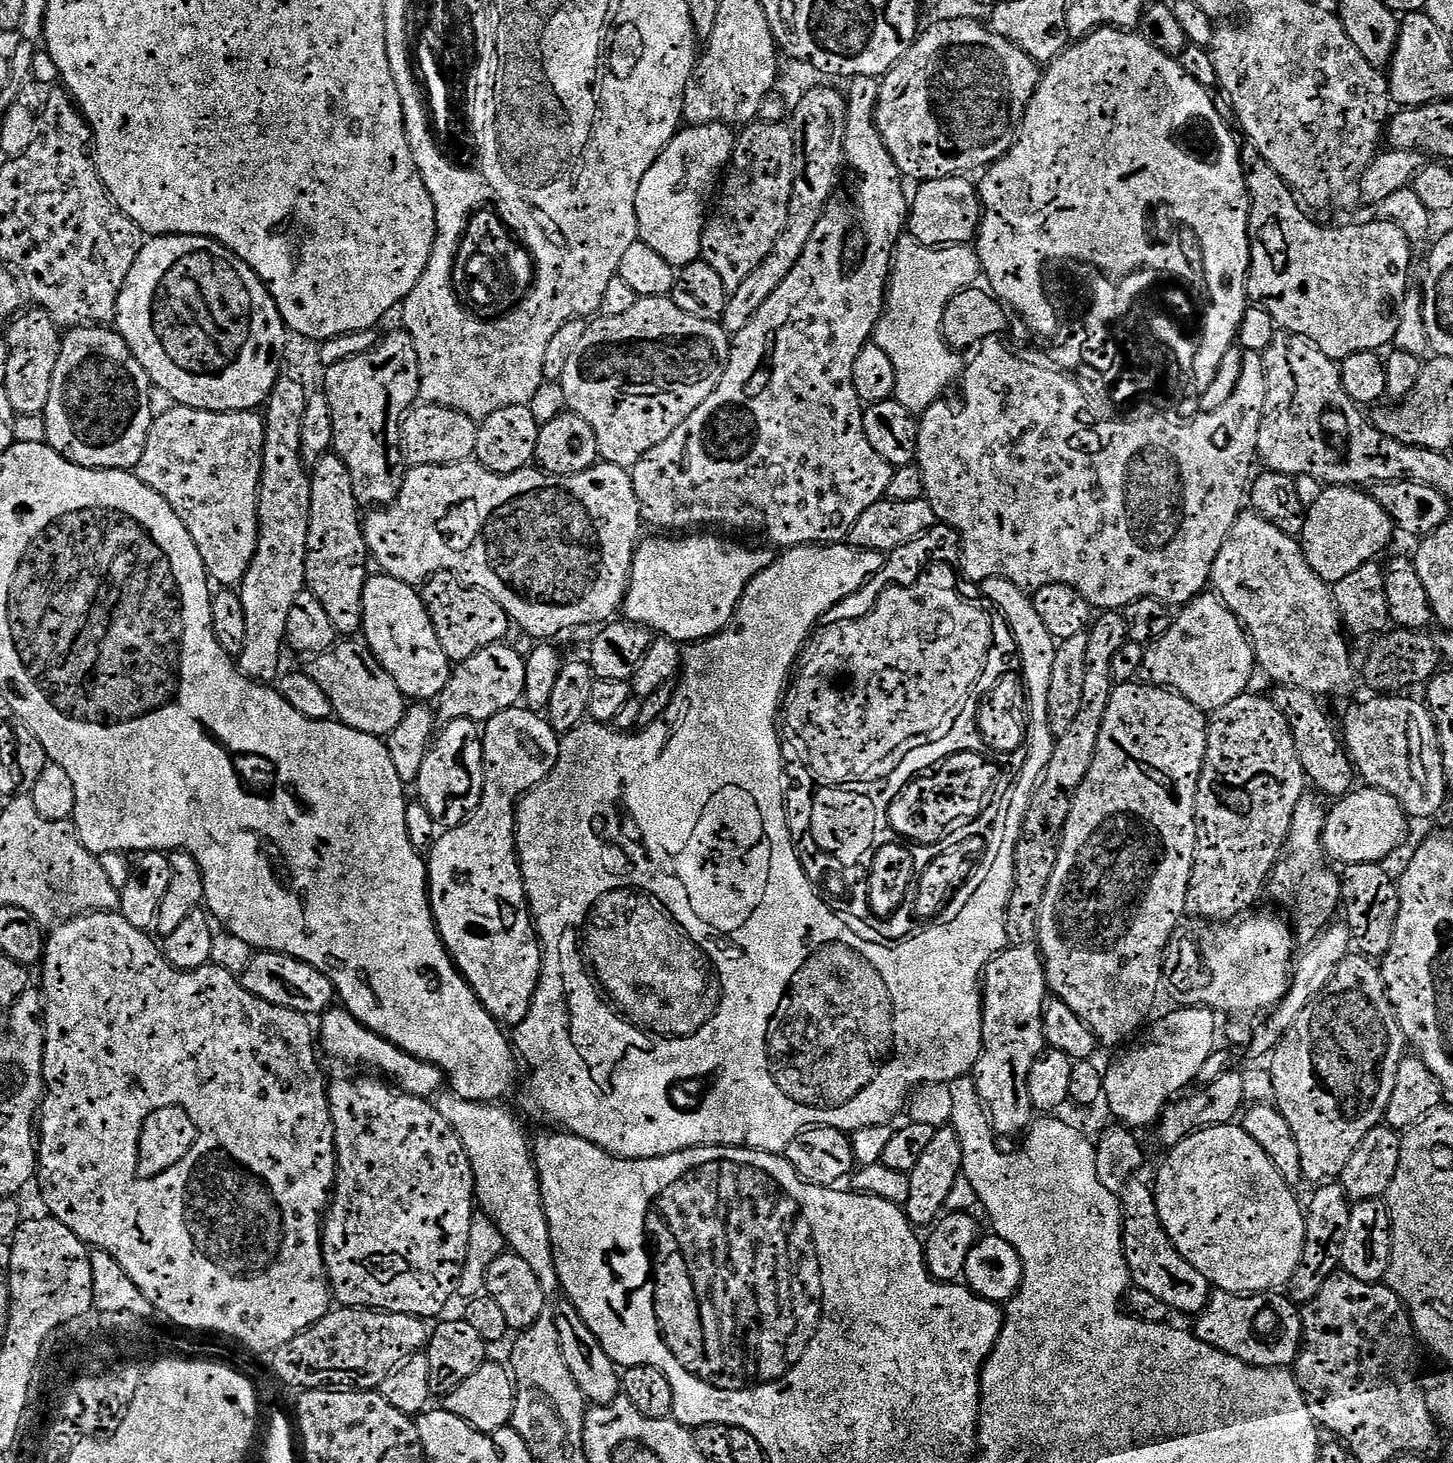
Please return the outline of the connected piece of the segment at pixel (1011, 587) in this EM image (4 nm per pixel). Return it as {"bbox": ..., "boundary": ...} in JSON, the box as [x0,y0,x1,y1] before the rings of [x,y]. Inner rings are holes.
{"bbox":[982,576,1058,713],"boundary":[[[988,576],[982,581],[983,594],[997,607],[996,610],[1008,621],[1015,642],[1022,646],[1025,659],[1026,678],[1023,680],[1023,690],[1030,690],[1030,704],[1026,712],[1038,713],[1040,706],[1047,706],[1048,692],[1052,680],[1052,669],[1058,651],[1058,644],[1047,630],[1045,624],[1038,616],[1035,601],[1029,593],[1018,585],[1010,582],[1003,576]]]}

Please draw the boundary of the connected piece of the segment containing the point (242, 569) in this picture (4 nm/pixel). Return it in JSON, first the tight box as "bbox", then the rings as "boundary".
{"bbox":[182,504,262,586],"boundary":[[[188,504],[184,508],[182,522],[198,550],[198,554],[204,560],[204,568],[209,577],[216,580],[220,586],[236,586],[247,573],[251,560],[256,554],[256,547],[262,539],[260,526],[260,504]]]}

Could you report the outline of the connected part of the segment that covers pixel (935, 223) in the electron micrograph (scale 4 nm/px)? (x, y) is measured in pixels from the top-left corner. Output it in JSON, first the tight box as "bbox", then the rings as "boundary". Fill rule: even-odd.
{"bbox":[908,174,982,247],"boundary":[[[957,174],[949,178],[923,181],[910,211],[922,218],[912,218],[908,231],[920,244],[930,247],[961,246],[973,243],[979,233],[982,205],[977,185],[969,177]]]}

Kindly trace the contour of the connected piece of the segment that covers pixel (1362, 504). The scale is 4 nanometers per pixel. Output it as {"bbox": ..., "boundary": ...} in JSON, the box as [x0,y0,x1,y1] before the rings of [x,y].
{"bbox":[1302,486,1394,586],"boundary":[[[1328,486],[1320,501],[1309,507],[1304,521],[1302,547],[1310,566],[1330,586],[1354,574],[1364,564],[1373,563],[1376,555],[1392,540],[1394,525],[1388,511],[1371,494],[1352,486]]]}

